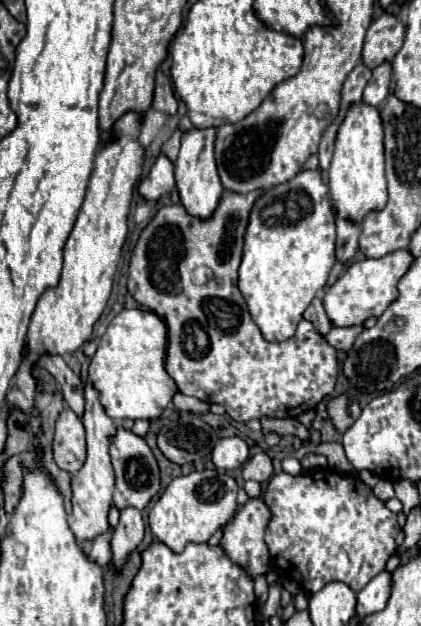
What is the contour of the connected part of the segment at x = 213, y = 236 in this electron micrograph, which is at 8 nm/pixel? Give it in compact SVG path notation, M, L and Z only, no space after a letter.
M252 191L252 193L224 193L224 197L218 203L218 209L214 211L214 215L206 221L192 217L184 211L182 205L166 205L162 207L154 219L146 225L146 229L140 233L140 239L132 251L130 257L130 271L128 271L128 291L130 295L144 307L148 307L152 313L156 313L168 327L168 351L166 351L166 373L176 381L176 387L190 397L198 397L202 401L208 403L220 403L226 407L226 413L234 419L234 421L250 421L250 419L260 419L260 417L298 417L308 409L314 409L322 399L326 399L332 391L334 391L334 383L336 383L336 375L338 375L338 361L336 361L336 349L330 347L330 343L316 331L316 327L310 321L300 321L296 333L282 341L282 343L268 343L262 339L260 329L256 327L256 323L250 319L250 313L246 309L246 301L242 297L242 293L238 291L238 265L242 259L242 241L244 241L244 229L248 223L248 213L252 209L252 203L256 201L256 197L262 191Z

